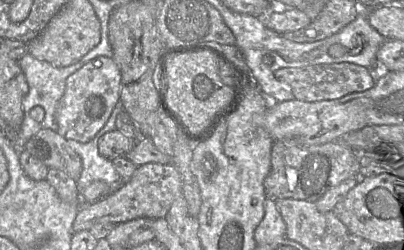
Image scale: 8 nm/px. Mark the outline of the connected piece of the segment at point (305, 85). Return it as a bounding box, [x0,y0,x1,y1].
[275,62,375,102]

